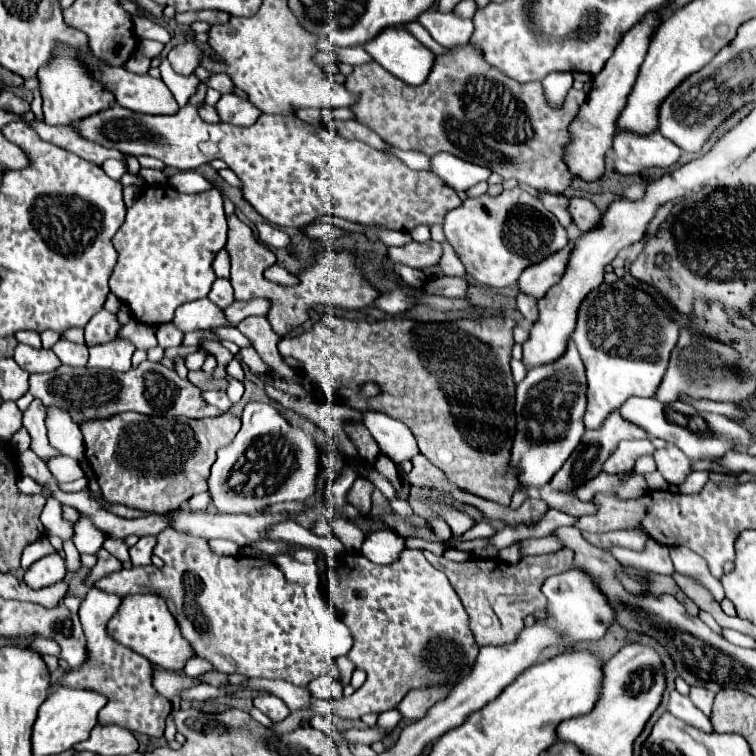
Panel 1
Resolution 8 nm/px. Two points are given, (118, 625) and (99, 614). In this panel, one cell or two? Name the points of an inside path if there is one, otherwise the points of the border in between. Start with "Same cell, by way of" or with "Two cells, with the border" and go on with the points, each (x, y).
Two cells, with the border (121, 597), (121, 603), (118, 603), (117, 612), (109, 620), (106, 633), (118, 645), (131, 649), (134, 653), (146, 658), (152, 666)

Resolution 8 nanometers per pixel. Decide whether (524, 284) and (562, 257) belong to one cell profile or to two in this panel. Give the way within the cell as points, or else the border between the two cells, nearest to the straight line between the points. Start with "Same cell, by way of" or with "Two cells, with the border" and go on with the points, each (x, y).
Same cell, by way of (541, 276)

